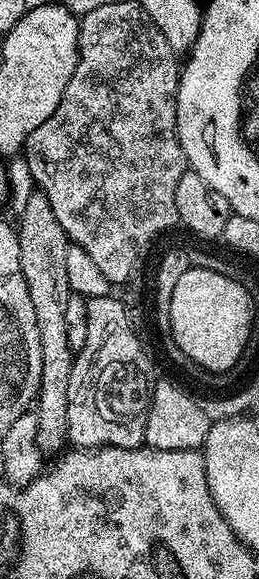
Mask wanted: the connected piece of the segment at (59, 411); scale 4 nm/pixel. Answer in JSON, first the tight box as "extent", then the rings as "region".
{"extent":[16,189,75,459],"region":[[[35,189],[22,209],[18,211],[19,221],[16,221],[18,242],[20,243],[20,263],[24,273],[25,282],[28,283],[28,293],[31,296],[32,307],[35,308],[37,330],[40,333],[41,347],[41,383],[34,404],[34,412],[37,415],[36,445],[42,455],[50,459],[59,456],[69,442],[68,429],[68,382],[71,378],[71,369],[74,366],[75,354],[68,345],[68,331],[65,326],[65,309],[68,308],[70,298],[70,284],[68,283],[68,271],[65,269],[65,256],[70,240],[60,223],[56,221],[52,205],[48,197],[41,190]]]}

